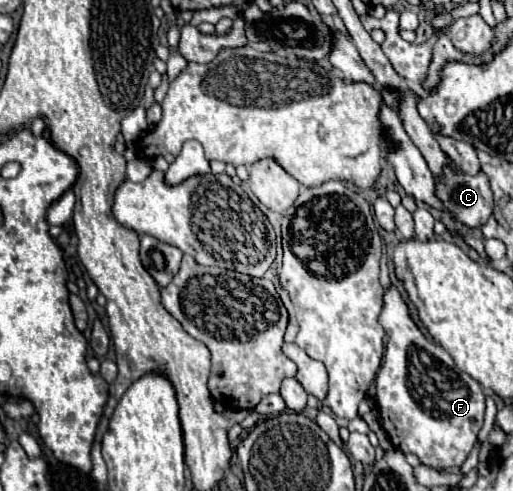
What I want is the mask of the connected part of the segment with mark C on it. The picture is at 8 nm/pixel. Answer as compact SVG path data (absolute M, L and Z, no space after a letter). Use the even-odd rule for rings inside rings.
M449 163L443 167L443 173L435 177L435 195L443 203L443 213L453 217L457 223L463 223L471 229L483 227L493 213L493 191L489 185L489 177L479 171L477 175L463 173L461 169L453 169Z

